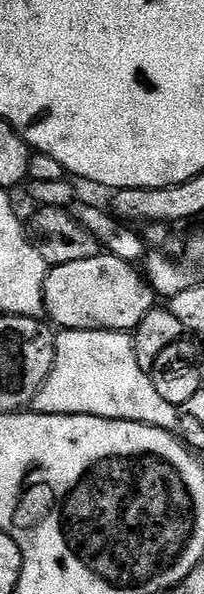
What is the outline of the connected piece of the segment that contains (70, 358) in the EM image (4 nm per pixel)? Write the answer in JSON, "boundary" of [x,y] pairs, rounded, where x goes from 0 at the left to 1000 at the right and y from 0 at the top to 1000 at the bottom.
{"boundary":[[[289,556],[265,574],[265,613],[157,685],[191,699],[603,705],[809,726],[853,726],[873,715],[873,687],[765,662],[725,626],[667,608],[657,566],[613,557]]]}

